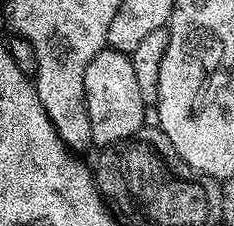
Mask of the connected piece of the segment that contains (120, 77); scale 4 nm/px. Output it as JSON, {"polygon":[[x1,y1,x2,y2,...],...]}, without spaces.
{"polygon":[[106,49,95,53,95,57,91,57,91,61,87,65,87,73,83,77,83,85,85,86,85,108,87,109,87,117,91,117,91,137,93,143,98,148,104,149,110,147,113,143,123,141,127,137,131,137,140,127,146,126,147,108,143,101,143,93,139,93,139,84,135,78,135,65,132,58,124,51,115,51]]}

